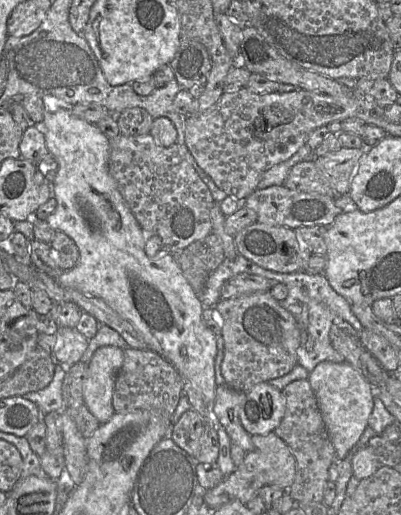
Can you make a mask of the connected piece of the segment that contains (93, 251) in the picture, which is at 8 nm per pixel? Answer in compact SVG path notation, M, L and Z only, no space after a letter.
M70 107L60 108L54 113L46 111L43 123L45 125L44 136L47 149L58 162L58 171L51 185L51 197L53 195L53 197L56 199L57 207L55 211L48 216L46 222L49 226L52 227L52 229L54 229L54 231L61 231L67 234L75 242L79 250L79 261L77 265L71 270L65 271L63 274L54 279L56 279L58 284L63 288L77 289L83 293L102 299L109 307L111 307L115 312L129 321L136 328L136 330L142 335L150 350L156 352L170 364L172 364L180 376L189 380L194 388L200 392L204 402L208 406L211 405L215 399L215 390L217 387L215 381L215 358L217 355L216 337L203 323L202 312L204 307L198 298L198 294L194 292L184 277L182 270L175 258L175 255L166 250L163 250L163 246L162 250L156 257L150 258L146 255L145 246L147 241L147 233L145 233L139 225L132 211L119 192L115 180L109 172L109 139L102 133L97 124L91 124L78 118L71 112Z

